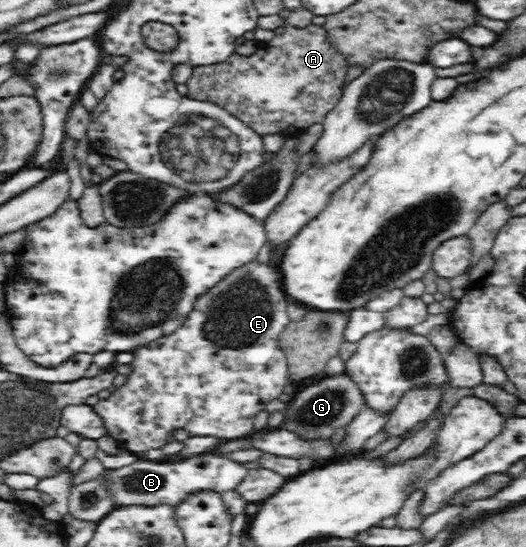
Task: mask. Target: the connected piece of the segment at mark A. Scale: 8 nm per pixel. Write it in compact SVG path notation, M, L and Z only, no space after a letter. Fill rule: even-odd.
M288 24L283 34L275 35L268 42L267 48L265 43L257 42L257 51L249 56L240 57L235 53L225 62L195 67L194 78L187 83L189 84L188 92L191 98L212 102L223 110L231 112L235 118L245 122L259 136L296 134L311 128L313 124L325 122L327 114L337 106L337 102L344 94L345 84L349 78L349 68L352 65L347 55L339 50L339 45L333 41L325 25L314 24L299 28ZM249 92L255 92L255 98L251 98Z

